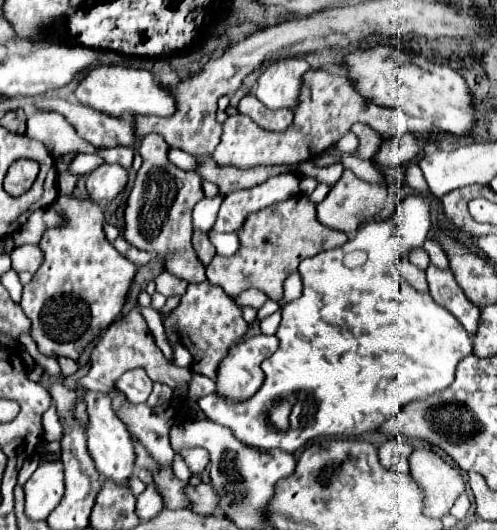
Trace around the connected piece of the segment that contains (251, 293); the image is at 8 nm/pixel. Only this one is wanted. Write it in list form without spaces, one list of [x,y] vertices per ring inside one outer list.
[[[251,288],[251,290],[245,290],[245,292],[241,292],[237,298],[235,298],[235,302],[237,302],[237,306],[251,306],[251,308],[261,308],[263,306],[263,302],[267,300],[267,296],[261,292],[261,290],[255,290],[255,288]]]

